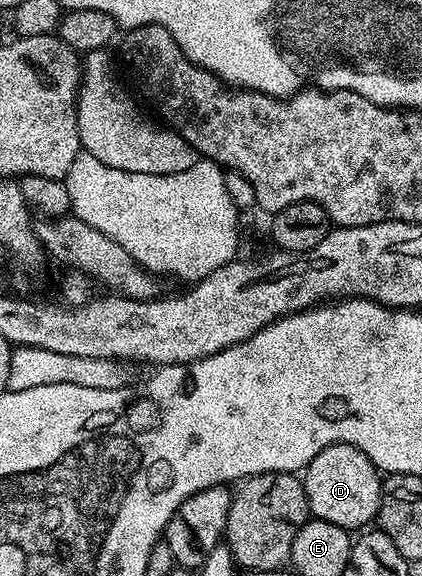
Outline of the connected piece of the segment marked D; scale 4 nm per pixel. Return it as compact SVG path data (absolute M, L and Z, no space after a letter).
M332 444L327 446L322 452L315 454L315 458L303 472L303 483L310 513L316 519L323 522L331 522L340 528L350 530L364 529L376 521L377 511L381 505L382 479L382 473L373 465L371 458L367 458L367 454L363 454L363 450L359 450L350 444Z

